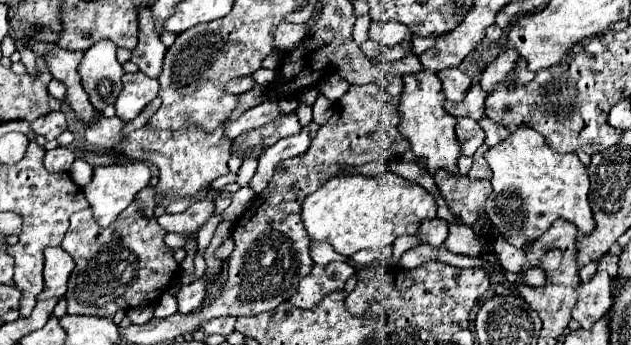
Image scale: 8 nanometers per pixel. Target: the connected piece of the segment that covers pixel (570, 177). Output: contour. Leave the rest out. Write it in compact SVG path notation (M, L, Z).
M520 125L502 143L490 147L484 159L492 169L490 181L494 187L486 203L486 215L512 245L520 247L524 241L538 239L558 217L572 221L582 233L592 231L594 219L588 203L590 181L576 153L554 153L540 133L528 125Z

